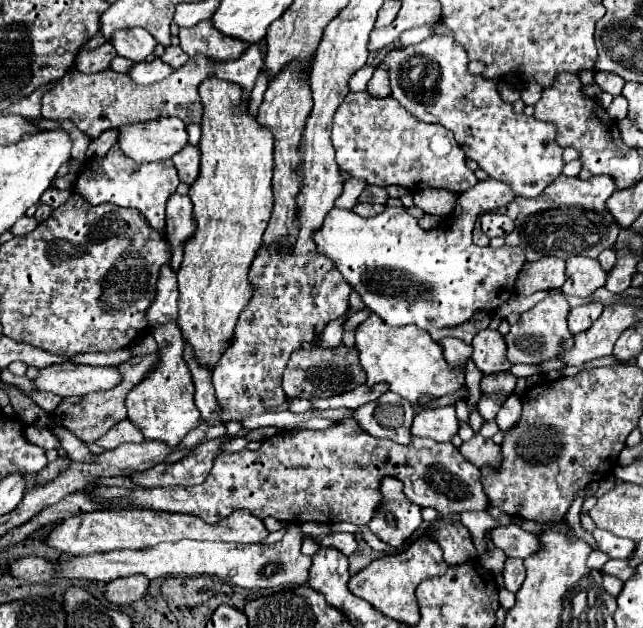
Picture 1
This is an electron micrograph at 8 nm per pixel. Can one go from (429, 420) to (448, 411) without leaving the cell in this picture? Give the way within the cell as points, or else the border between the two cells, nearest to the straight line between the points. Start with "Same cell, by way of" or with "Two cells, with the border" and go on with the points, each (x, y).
Same cell, by way of (438, 414)

